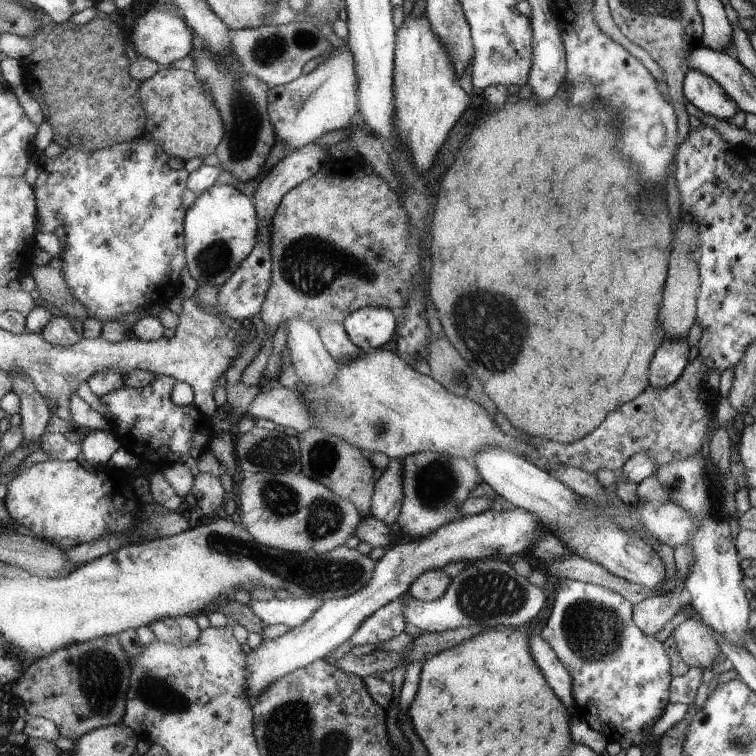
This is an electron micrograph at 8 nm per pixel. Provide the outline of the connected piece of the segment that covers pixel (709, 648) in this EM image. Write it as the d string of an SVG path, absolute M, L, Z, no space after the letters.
M687 619L673 631L674 644L684 663L702 670L710 668L720 654L713 631L702 621Z

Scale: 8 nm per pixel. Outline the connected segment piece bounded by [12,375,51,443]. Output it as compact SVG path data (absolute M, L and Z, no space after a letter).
M15 375L12 379L14 379L14 393L21 401L19 414L22 419L21 428L25 435L22 443L40 439L46 432L51 413L42 396L23 375Z

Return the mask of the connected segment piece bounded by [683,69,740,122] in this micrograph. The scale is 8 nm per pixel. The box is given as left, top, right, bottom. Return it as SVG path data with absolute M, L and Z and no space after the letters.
M691 69L684 79L685 101L702 113L730 122L740 109L724 89L699 69Z

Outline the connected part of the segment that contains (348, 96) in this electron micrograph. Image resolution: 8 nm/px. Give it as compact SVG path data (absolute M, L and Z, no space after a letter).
M347 42L344 48L334 48L333 53L311 74L300 76L293 82L273 87L268 91L269 116L273 120L278 141L283 145L286 153L306 147L328 132L348 129L357 121L357 111L357 74L353 54L349 52Z

